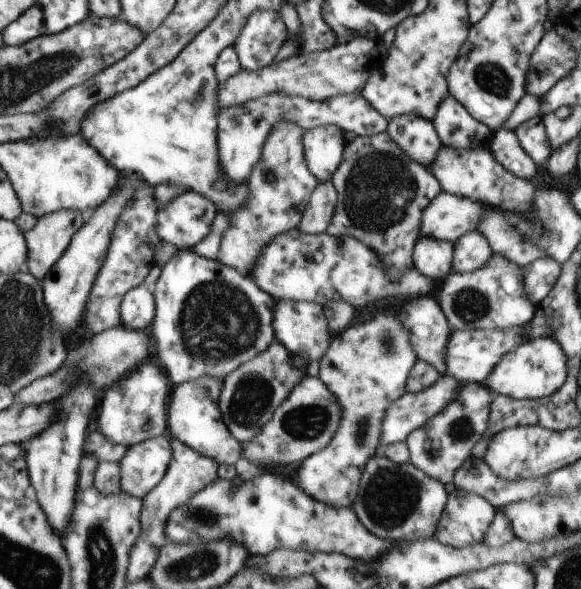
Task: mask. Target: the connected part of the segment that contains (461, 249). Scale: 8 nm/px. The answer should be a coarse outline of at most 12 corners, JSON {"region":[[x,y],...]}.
{"region":[[471,231],[454,242],[454,272],[482,269],[489,241]]}

